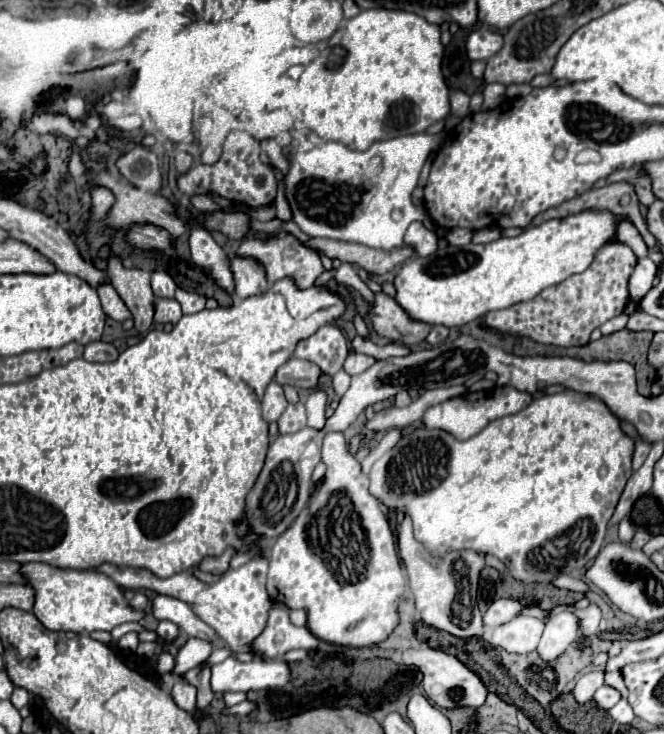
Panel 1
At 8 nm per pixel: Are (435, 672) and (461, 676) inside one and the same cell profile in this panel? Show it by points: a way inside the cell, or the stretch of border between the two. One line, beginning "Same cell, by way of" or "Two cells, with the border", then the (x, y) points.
Same cell, by way of (448, 679)

